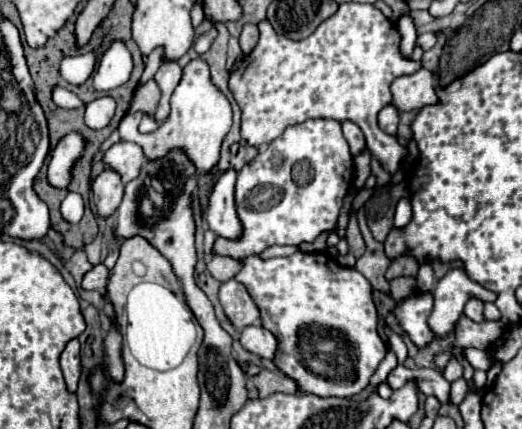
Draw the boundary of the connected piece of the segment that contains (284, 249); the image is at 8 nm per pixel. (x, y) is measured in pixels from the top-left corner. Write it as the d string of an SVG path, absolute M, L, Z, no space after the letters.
M272 246L270 247L270 251L264 251L264 253L260 253L260 257L264 257L264 259L268 259L268 257L276 257L276 255L292 255L292 253L296 253L298 251L297 246Z

